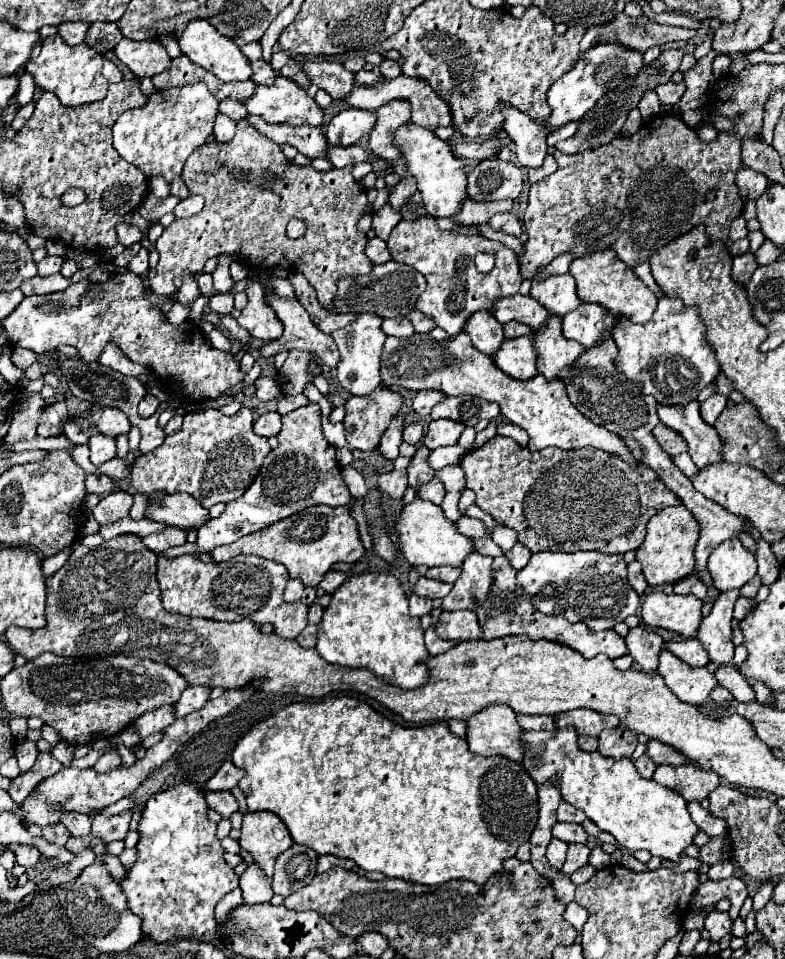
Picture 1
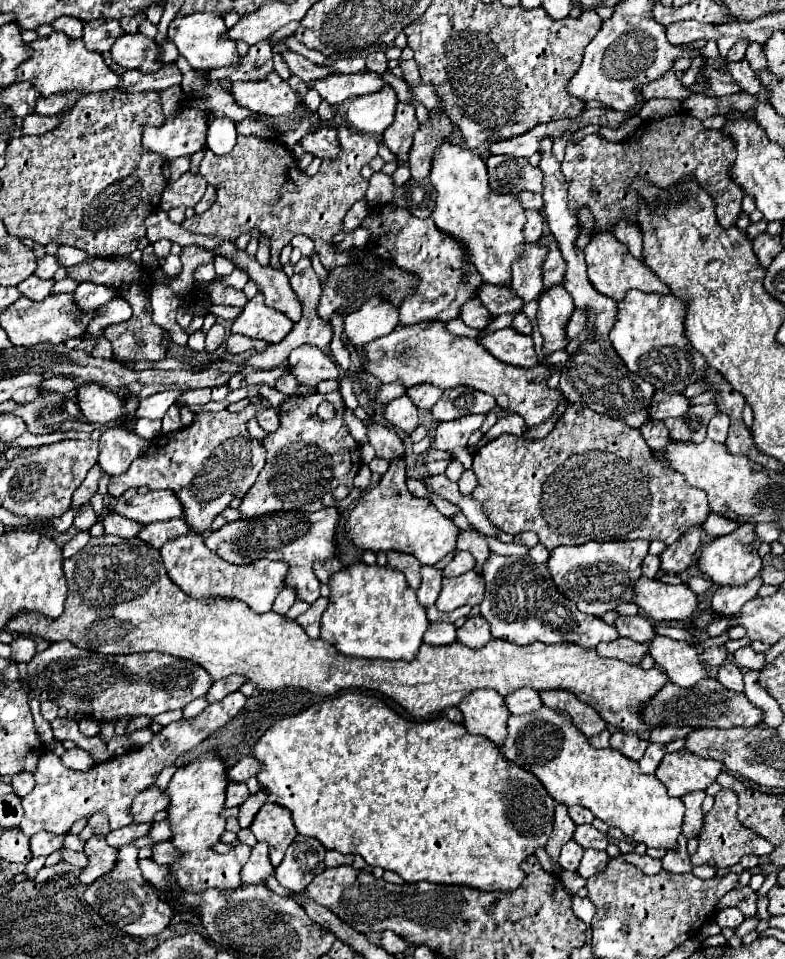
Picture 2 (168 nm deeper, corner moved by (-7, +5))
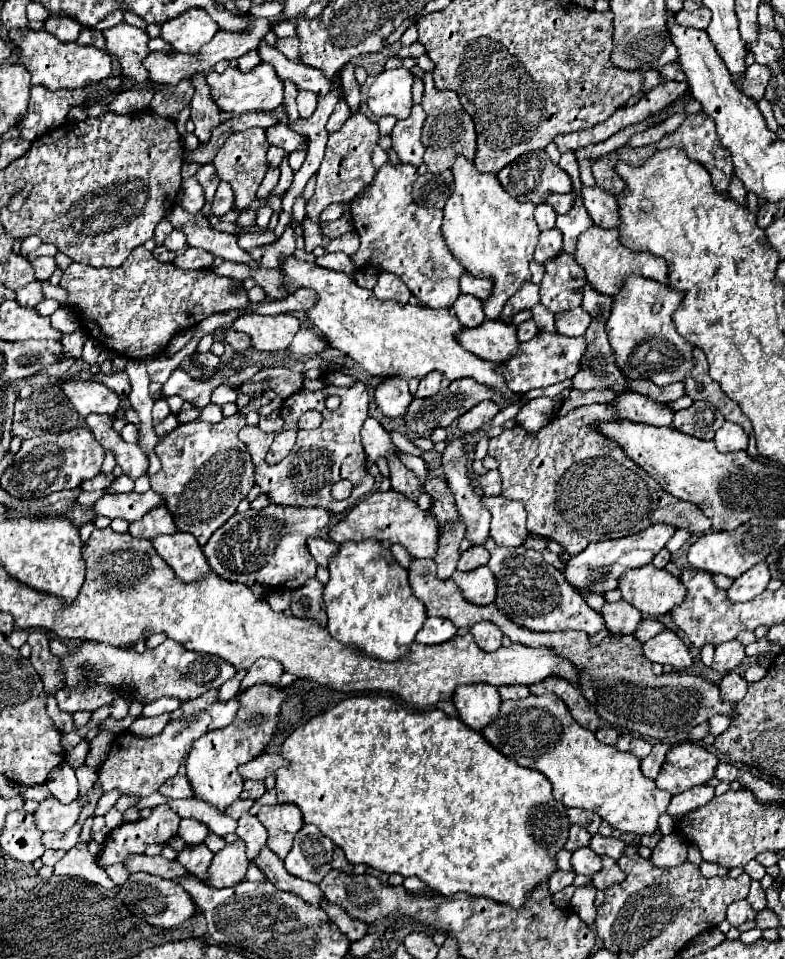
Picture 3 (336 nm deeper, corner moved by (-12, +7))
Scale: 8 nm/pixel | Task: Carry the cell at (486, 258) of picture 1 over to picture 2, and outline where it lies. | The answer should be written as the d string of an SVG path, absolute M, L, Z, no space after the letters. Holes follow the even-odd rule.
M449 140L437 144L431 156L429 180L437 190L437 204L431 214L435 226L465 242L473 256L473 264L489 284L511 284L511 262L523 252L523 224L525 214L513 194L493 194L487 182L487 168L483 158Z

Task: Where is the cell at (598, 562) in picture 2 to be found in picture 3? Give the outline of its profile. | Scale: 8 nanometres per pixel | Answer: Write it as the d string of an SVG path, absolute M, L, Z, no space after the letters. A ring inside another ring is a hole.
M654 524L638 534L626 536L622 540L602 540L592 542L588 548L576 556L572 556L566 562L566 580L576 590L592 590L598 594L604 594L606 590L618 588L618 578L632 568L640 568L644 564L650 564L652 558L666 546L666 542L674 536L676 528L670 524Z

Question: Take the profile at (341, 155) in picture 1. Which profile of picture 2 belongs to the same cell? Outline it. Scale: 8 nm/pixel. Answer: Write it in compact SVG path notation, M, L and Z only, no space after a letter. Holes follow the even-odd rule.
M323 126L317 132L303 136L299 144L305 148L305 152L311 152L313 156L319 156L319 158L333 158L337 156L337 152L341 152L337 128L333 126Z

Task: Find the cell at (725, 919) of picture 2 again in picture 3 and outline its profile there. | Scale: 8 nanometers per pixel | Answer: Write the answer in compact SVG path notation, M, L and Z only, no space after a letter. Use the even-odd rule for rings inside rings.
M746 900L734 902L734 904L728 908L728 916L726 916L726 920L728 920L734 928L738 928L740 924L744 924L744 922L748 922L748 920L754 920L754 918L756 918L756 910L752 910L752 906L750 906Z

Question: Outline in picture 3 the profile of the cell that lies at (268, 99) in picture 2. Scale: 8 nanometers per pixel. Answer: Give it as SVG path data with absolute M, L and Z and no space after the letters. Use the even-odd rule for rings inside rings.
M258 64L250 72L240 72L234 66L228 66L222 74L210 72L206 76L208 86L210 86L210 96L216 102L216 106L224 112L236 112L236 114L246 114L246 112L272 112L278 106L282 106L284 98L284 86L280 78L276 76L274 68L270 64Z

